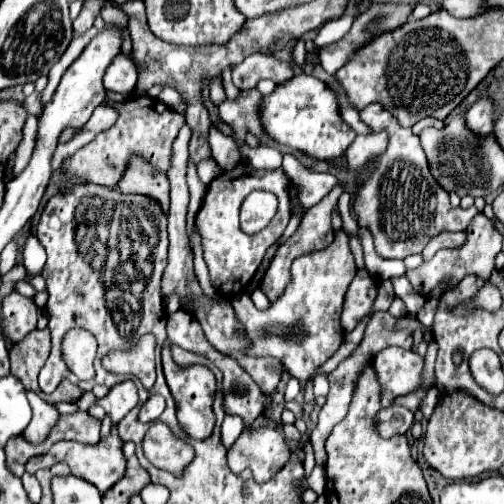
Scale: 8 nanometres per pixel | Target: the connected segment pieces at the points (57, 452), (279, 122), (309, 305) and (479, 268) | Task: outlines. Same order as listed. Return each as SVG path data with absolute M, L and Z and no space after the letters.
M113 424L109 436L97 444L81 444L81 442L57 442L57 444L53 444L47 454L31 458L31 474L35 474L39 468L49 468L61 460L69 464L71 474L75 474L79 478L87 478L87 482L95 484L99 488L99 492L103 494L105 490L109 490L113 484L117 484L125 476L125 468L127 468L127 458L123 456L123 440L119 438L117 424Z
M307 74L293 76L289 82L279 84L271 96L265 96L261 104L261 120L267 134L275 142L307 152L319 160L333 160L343 156L349 144L355 140L355 132L341 118L335 90Z
M343 230L335 232L333 242L307 256L299 256L291 266L291 286L283 296L271 304L269 310L253 310L253 302L247 294L233 300L235 314L245 326L247 338L251 340L251 354L279 358L285 370L295 376L301 388L315 378L315 372L339 350L345 332L341 330L341 308L347 286L355 278L357 268L349 250L349 236Z
M477 214L473 218L473 222L467 226L467 240L461 248L445 248L445 250L439 250L429 262L423 262L419 268L415 270L407 270L405 276L407 280L411 282L413 290L421 296L431 296L431 292L443 284L447 280L447 290L453 290L461 278L469 276L469 274L475 274L479 278L489 278L491 270L495 268L495 258L501 251L503 237L497 234L497 230L491 226L491 222L483 216L483 214Z

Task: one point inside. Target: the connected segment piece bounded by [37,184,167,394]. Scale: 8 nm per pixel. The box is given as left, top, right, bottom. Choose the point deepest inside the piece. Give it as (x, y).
(78, 229)

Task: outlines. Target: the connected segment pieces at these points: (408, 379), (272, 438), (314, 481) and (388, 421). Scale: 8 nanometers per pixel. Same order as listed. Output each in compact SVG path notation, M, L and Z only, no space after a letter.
M389 346L373 356L373 366L379 370L379 382L383 384L383 406L389 406L401 394L417 392L423 384L425 362L415 350Z
M275 428L243 432L227 452L231 472L239 474L249 468L257 482L273 478L289 462L289 458L291 448L287 446L283 434Z
M315 466L315 470L307 476L307 484L309 484L317 494L323 494L323 492L325 492L325 486L327 486L325 470L323 470L321 466Z
M403 406L381 408L375 416L375 430L381 438L393 438L399 434L407 434L413 422L415 422L413 412Z

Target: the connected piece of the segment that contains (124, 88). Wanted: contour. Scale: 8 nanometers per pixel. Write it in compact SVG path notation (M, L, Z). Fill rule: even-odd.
M115 56L103 76L105 90L131 94L135 90L135 82L137 82L137 70L133 62L127 60L125 56Z

